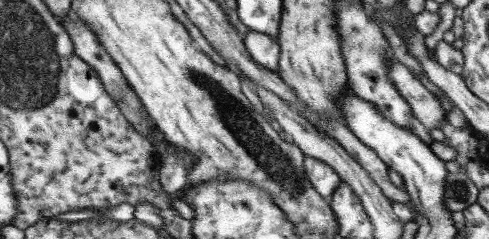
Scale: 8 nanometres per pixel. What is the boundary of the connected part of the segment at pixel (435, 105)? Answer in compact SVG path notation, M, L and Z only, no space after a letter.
M397 60L389 65L389 80L397 86L399 94L407 100L410 112L421 124L431 130L441 128L447 120L444 109L436 95L431 93L415 75Z

